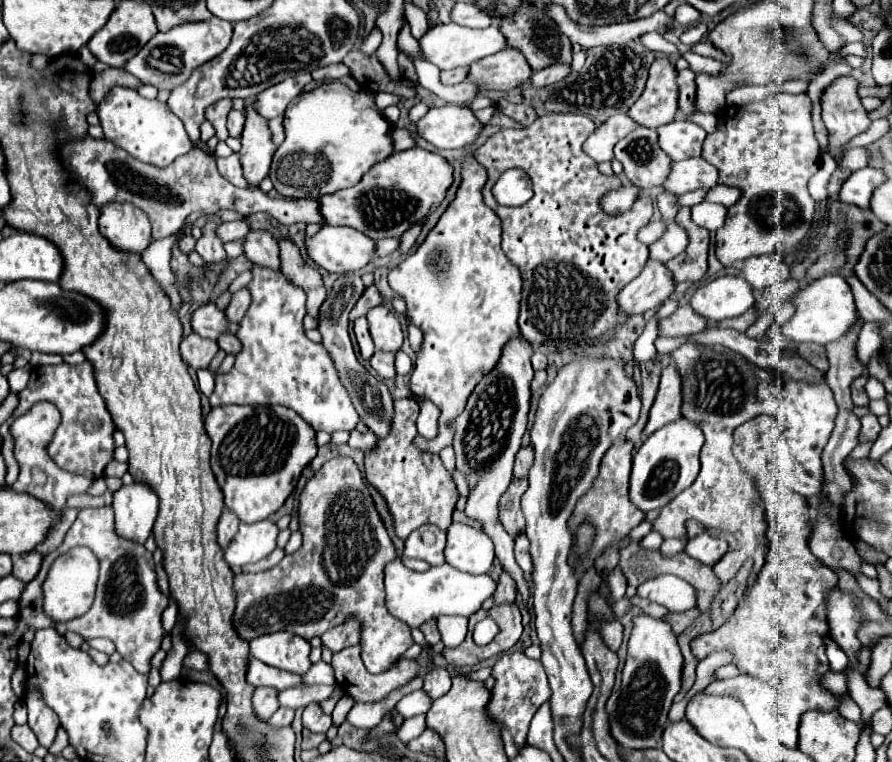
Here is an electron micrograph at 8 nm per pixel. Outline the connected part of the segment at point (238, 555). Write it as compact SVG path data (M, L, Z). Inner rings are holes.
M271 520L241 524L225 550L227 564L233 568L233 566L245 566L249 562L263 560L275 550L277 534L279 530Z

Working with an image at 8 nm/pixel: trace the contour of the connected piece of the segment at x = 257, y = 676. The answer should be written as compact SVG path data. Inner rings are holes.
M249 658L249 662L247 662L245 680L253 686L269 686L275 690L285 690L285 688L301 684L301 676L289 674L289 672L273 668L273 666L267 666L255 658Z

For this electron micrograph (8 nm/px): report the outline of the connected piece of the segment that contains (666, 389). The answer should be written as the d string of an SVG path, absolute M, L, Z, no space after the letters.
M669 364L661 374L659 392L651 406L643 438L653 434L653 430L659 430L661 426L677 420L679 416L681 416L681 374L677 374L677 368Z

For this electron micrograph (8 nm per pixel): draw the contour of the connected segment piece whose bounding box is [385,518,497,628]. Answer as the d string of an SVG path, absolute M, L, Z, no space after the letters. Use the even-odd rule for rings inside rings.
M392 518L391 528L387 528L387 524L385 524L385 527L398 555L395 562L385 566L385 590L387 590L387 604L385 606L393 616L397 616L407 626L419 628L423 622L427 622L431 618L439 618L441 614L471 616L495 592L497 582L489 574L475 574L473 576L473 574L455 570L451 566L435 566L435 568L429 568L423 574L405 568L403 562L401 562L404 540L396 536Z

